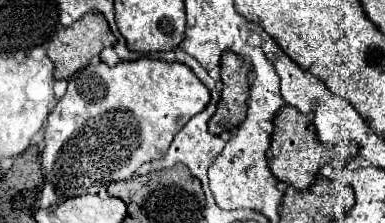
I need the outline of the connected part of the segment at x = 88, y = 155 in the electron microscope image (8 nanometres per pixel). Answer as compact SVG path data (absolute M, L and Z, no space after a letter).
M153 58L117 62L115 66L107 66L105 62L97 62L95 66L89 64L69 78L65 96L49 114L45 148L41 152L45 176L53 184L57 196L65 198L97 194L99 188L109 182L127 180L143 162L165 156L175 132L179 132L191 116L201 112L209 98L209 90L185 64L167 64Z

